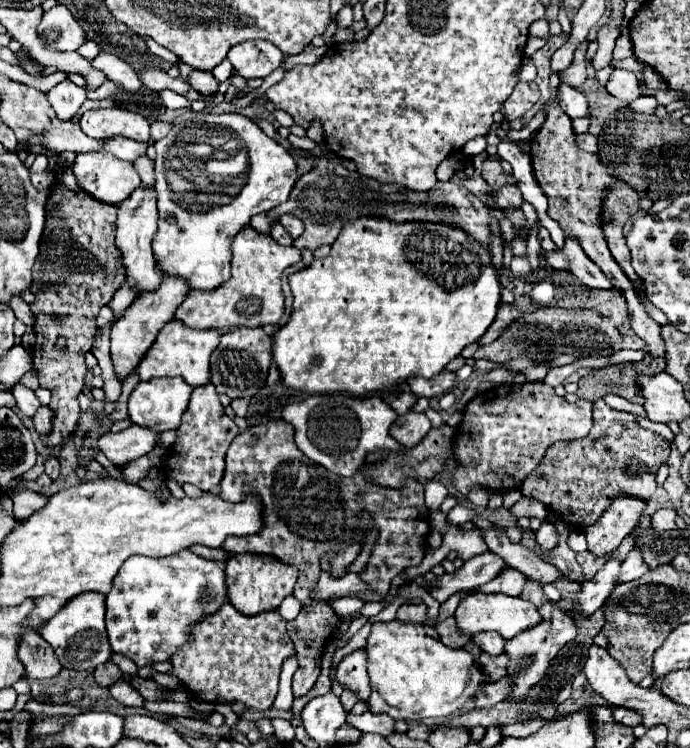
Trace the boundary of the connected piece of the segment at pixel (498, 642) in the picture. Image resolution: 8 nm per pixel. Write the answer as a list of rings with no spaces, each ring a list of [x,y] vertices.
[[[481,632],[481,634],[475,634],[471,640],[491,656],[499,656],[505,652],[505,638],[501,638],[497,632]]]

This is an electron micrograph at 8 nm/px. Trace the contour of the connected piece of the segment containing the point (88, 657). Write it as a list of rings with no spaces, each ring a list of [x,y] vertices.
[[[79,594],[61,614],[55,614],[55,618],[43,626],[41,636],[53,646],[63,668],[95,670],[113,654],[105,630],[105,594]]]

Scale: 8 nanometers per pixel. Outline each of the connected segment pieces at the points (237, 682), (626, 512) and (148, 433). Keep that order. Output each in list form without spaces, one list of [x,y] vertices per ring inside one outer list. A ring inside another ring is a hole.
[[[225,604],[219,614],[205,618],[193,630],[193,638],[177,654],[173,654],[173,672],[195,700],[205,702],[241,702],[249,708],[269,710],[279,688],[281,664],[295,654],[289,640],[285,620],[277,610],[257,616],[245,616],[231,604]]]
[[[629,494],[613,496],[609,508],[601,514],[601,518],[595,524],[583,528],[589,550],[595,556],[609,556],[623,542],[623,538],[635,530],[645,510],[645,498],[635,498]]]
[[[131,424],[127,430],[119,434],[113,434],[113,432],[103,434],[99,438],[99,450],[109,458],[111,464],[123,466],[151,452],[157,444],[157,438],[159,438],[159,432]]]

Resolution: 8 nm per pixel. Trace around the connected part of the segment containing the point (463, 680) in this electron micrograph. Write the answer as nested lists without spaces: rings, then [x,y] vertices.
[[[377,622],[373,624],[365,650],[373,688],[367,704],[375,714],[387,712],[395,720],[447,718],[461,710],[485,682],[485,674],[473,664],[467,650],[451,650],[443,642],[425,636],[423,624]]]

